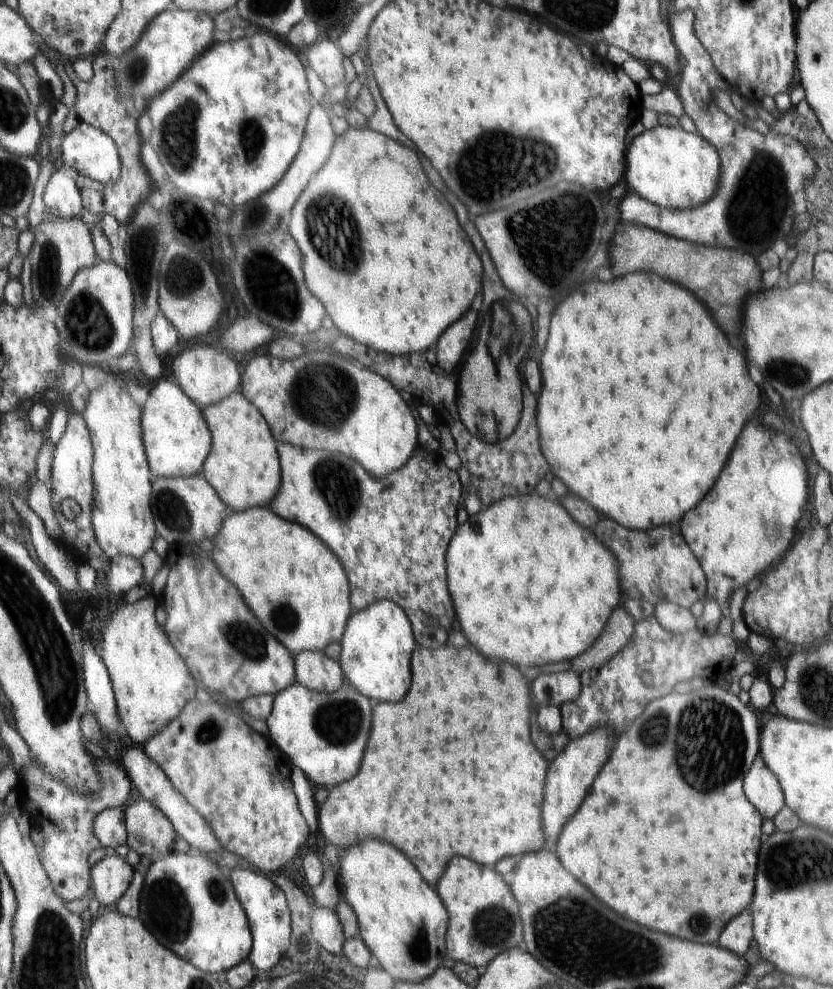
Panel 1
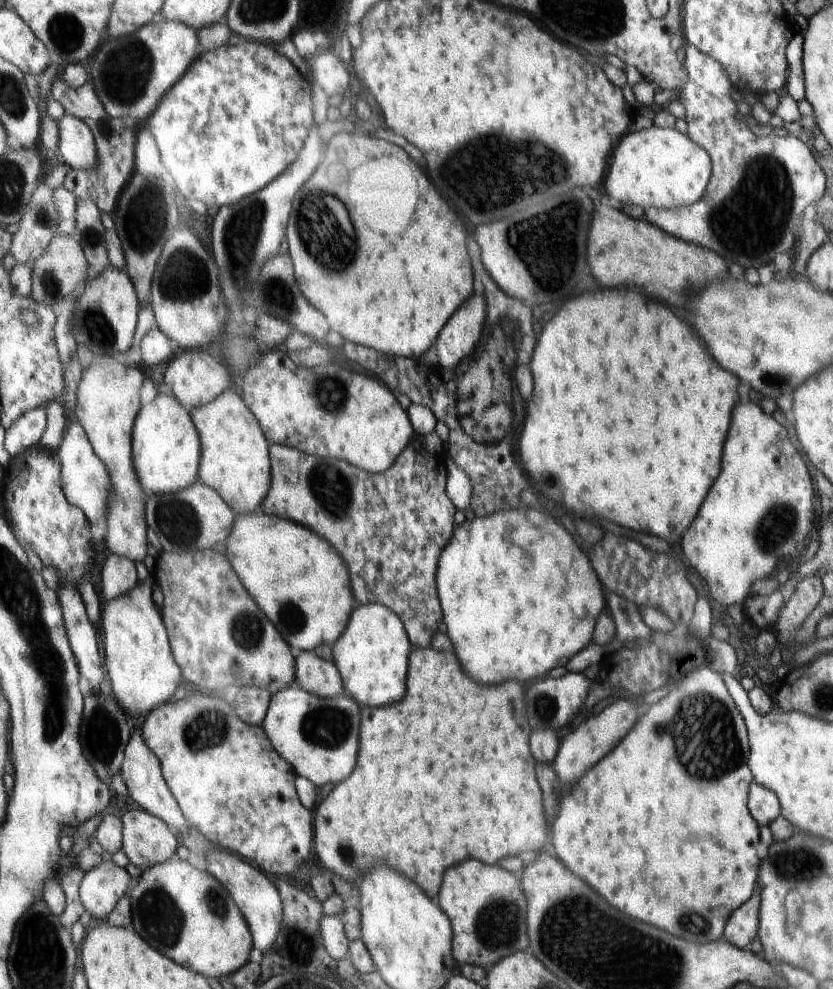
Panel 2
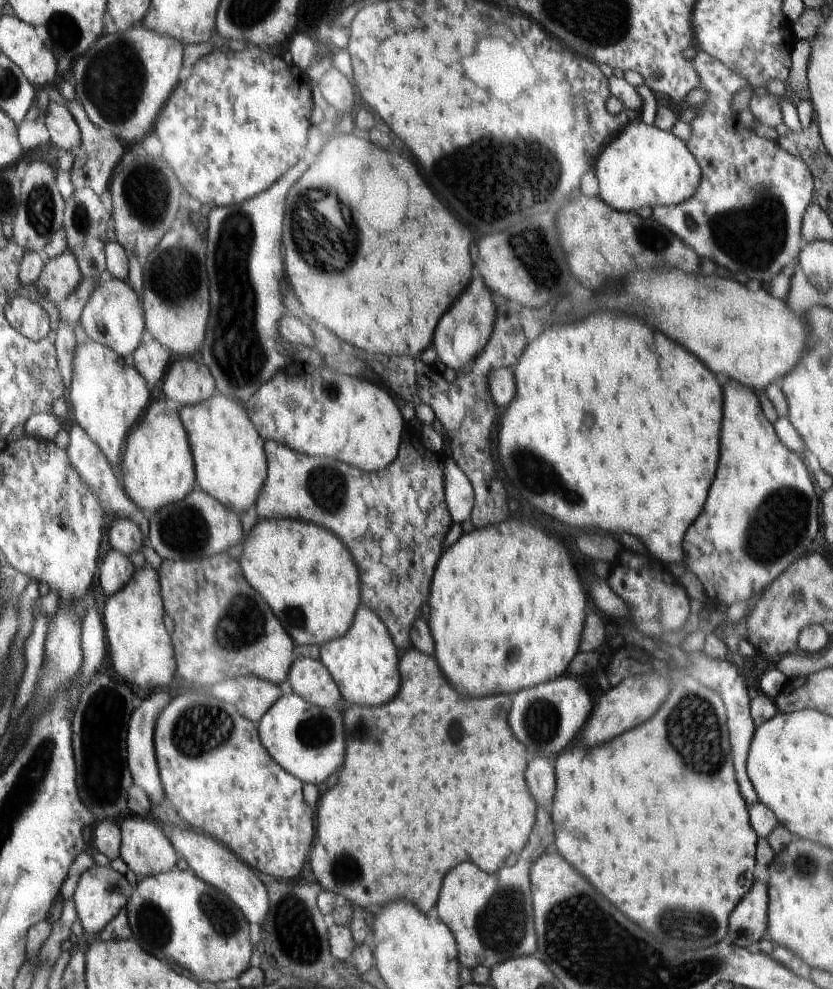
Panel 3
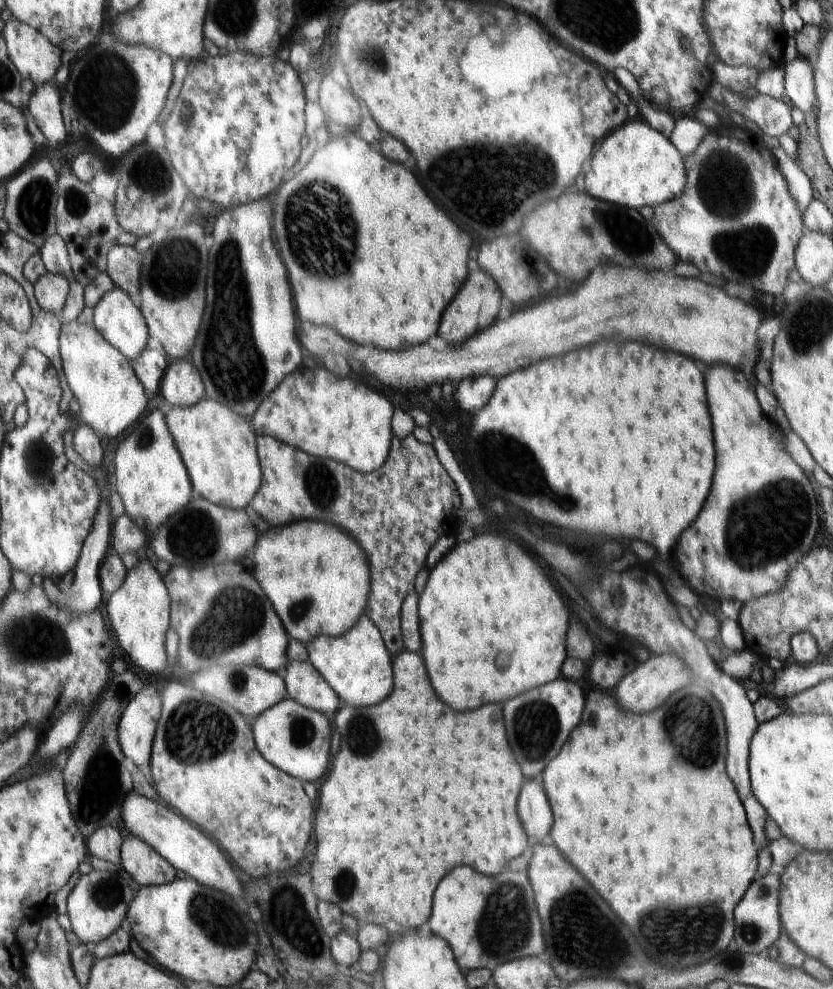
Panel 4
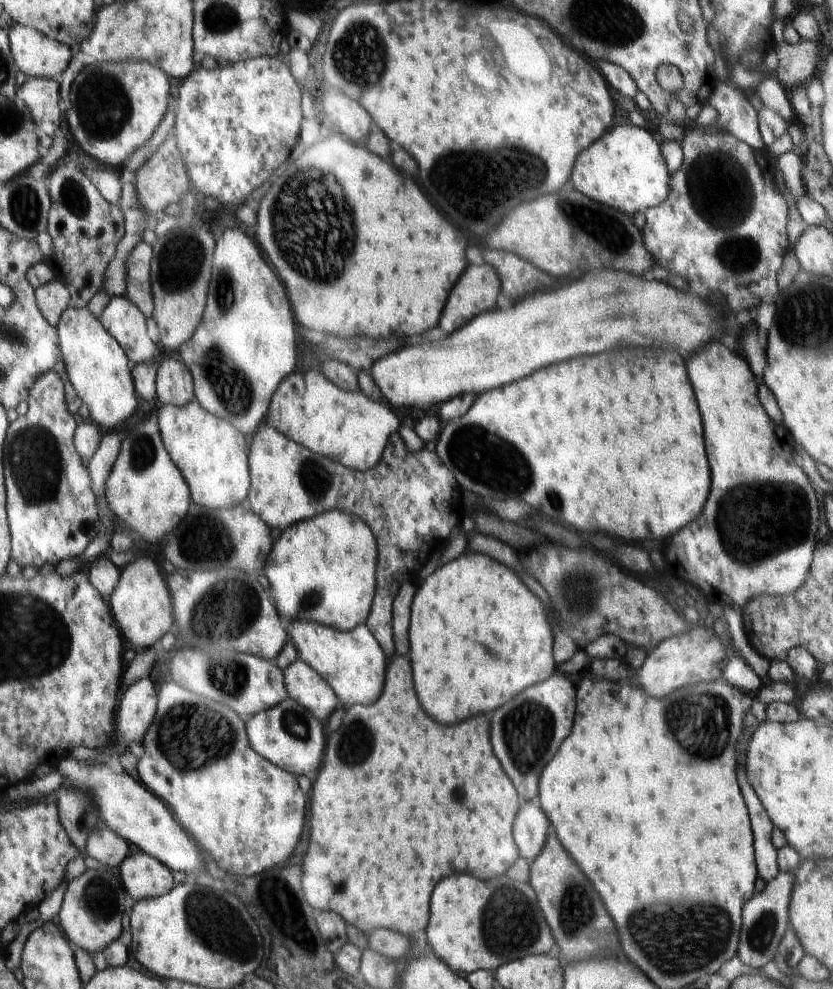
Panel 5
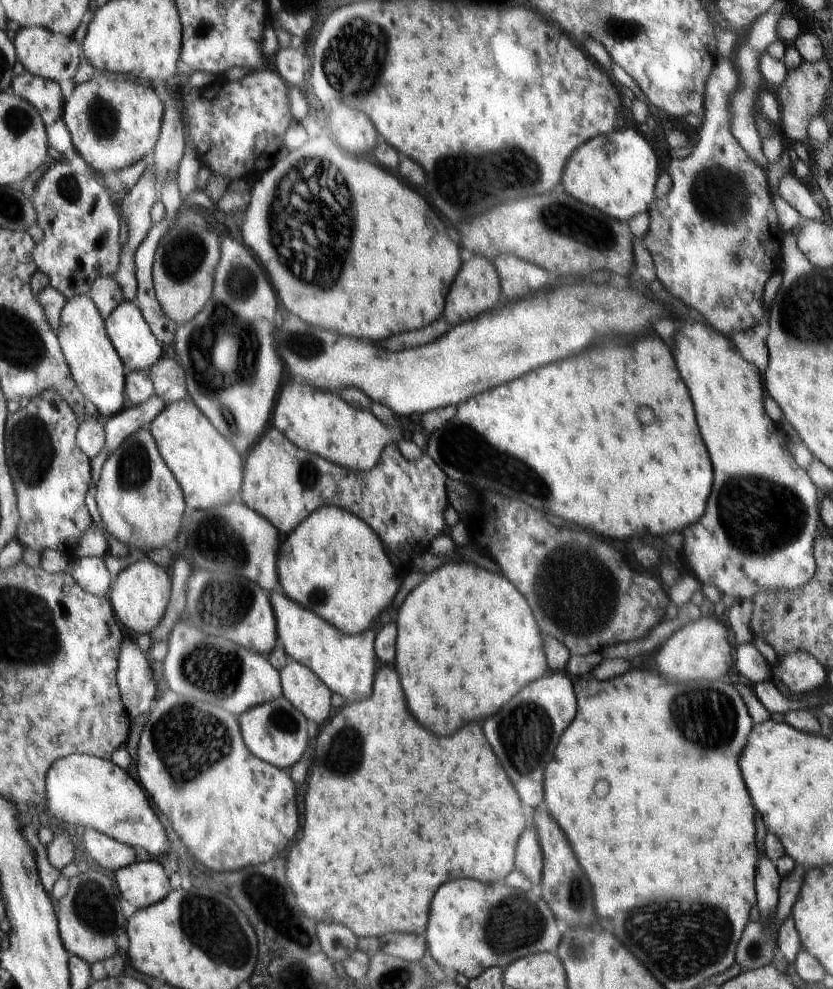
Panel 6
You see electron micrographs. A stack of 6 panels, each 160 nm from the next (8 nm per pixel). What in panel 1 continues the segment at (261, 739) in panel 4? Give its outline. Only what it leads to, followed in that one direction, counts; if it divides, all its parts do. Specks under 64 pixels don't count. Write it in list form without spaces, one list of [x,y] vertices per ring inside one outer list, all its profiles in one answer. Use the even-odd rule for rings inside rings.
[[[294,683],[282,693],[275,695],[273,713],[265,720],[269,736],[274,739],[276,745],[286,751],[287,757],[306,775],[306,778],[316,786],[326,786],[332,789],[334,784],[353,779],[364,756],[364,748],[368,742],[368,732],[372,726],[372,706],[366,695],[358,692],[348,684],[333,693],[319,693],[303,687],[300,683]]]

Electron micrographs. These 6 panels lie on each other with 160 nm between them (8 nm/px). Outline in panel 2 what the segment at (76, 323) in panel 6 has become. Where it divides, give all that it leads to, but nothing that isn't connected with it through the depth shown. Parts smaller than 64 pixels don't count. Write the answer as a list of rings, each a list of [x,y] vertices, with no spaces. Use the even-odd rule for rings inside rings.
[[[109,355],[98,357],[84,370],[76,389],[75,414],[78,422],[83,426],[90,442],[94,442],[94,450],[108,468],[113,482],[111,490],[111,503],[109,504],[108,537],[105,544],[114,555],[129,558],[133,563],[146,556],[146,522],[144,522],[144,502],[142,502],[142,486],[134,468],[133,458],[133,430],[134,418],[140,408],[140,388],[142,388],[142,372],[140,367],[126,368],[120,362],[110,360]]]

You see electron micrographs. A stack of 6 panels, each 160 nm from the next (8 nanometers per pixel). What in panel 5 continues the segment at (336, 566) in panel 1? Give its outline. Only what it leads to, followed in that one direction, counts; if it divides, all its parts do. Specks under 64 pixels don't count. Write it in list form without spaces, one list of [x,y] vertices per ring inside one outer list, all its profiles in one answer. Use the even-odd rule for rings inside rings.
[[[341,510],[328,511],[318,516],[309,518],[308,520],[299,522],[296,525],[285,528],[280,538],[274,542],[273,550],[268,556],[268,560],[263,566],[266,578],[262,578],[263,583],[268,590],[270,597],[276,604],[280,616],[287,622],[290,621],[312,621],[329,627],[334,627],[339,631],[352,630],[358,625],[364,625],[369,618],[369,614],[373,612],[374,597],[376,596],[376,576],[377,576],[377,539],[370,527],[362,522],[362,519],[354,515],[342,512]]]

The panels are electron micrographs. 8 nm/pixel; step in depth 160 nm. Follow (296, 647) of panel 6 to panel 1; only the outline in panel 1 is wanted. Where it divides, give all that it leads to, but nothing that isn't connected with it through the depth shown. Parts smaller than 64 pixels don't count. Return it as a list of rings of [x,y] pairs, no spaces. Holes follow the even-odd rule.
[[[389,600],[376,601],[368,608],[356,611],[350,617],[349,626],[340,646],[339,661],[342,670],[345,671],[348,684],[368,698],[374,698],[374,700],[384,700],[384,702],[404,700],[404,696],[410,688],[410,662],[412,662],[413,650],[417,648],[417,644],[409,618],[405,610],[398,606],[398,603]]]

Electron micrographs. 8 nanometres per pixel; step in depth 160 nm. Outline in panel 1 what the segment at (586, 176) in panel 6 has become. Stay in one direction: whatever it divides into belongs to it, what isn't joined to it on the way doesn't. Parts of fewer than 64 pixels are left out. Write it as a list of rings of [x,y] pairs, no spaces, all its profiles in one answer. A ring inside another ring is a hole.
[[[657,125],[633,138],[625,154],[624,180],[628,192],[639,194],[644,200],[664,209],[691,209],[708,202],[717,189],[720,177],[720,155],[705,138],[673,126]]]

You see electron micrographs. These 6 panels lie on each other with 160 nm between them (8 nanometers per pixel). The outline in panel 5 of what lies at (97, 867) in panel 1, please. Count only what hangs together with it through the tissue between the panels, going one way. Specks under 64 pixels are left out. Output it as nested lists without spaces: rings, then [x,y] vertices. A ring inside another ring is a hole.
[[[117,868],[86,869],[81,876],[68,882],[56,919],[69,935],[70,942],[92,956],[118,941],[118,936],[122,934],[122,916],[126,910],[126,891]]]

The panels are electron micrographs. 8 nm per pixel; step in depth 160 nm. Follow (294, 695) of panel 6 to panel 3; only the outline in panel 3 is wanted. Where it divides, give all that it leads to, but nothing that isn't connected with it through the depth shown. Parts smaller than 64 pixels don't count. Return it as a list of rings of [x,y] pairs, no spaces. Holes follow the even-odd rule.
[[[298,657],[289,670],[286,682],[289,691],[300,695],[314,706],[331,707],[340,703],[340,692],[328,668],[310,657]]]

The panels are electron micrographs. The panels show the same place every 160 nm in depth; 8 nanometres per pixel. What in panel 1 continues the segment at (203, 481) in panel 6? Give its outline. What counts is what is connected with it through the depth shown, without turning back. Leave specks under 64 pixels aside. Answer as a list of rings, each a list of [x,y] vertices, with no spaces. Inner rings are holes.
[[[241,392],[205,408],[213,446],[202,475],[232,511],[267,507],[280,486],[280,462],[272,432],[261,411]]]

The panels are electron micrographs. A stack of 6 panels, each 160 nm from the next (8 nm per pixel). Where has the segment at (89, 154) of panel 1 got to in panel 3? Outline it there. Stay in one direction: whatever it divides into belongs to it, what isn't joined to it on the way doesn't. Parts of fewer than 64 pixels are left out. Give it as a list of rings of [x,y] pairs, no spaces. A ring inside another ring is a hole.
[[[50,101],[43,123],[49,132],[51,147],[60,152],[70,150],[80,144],[80,128],[71,112],[68,112],[64,105]]]

